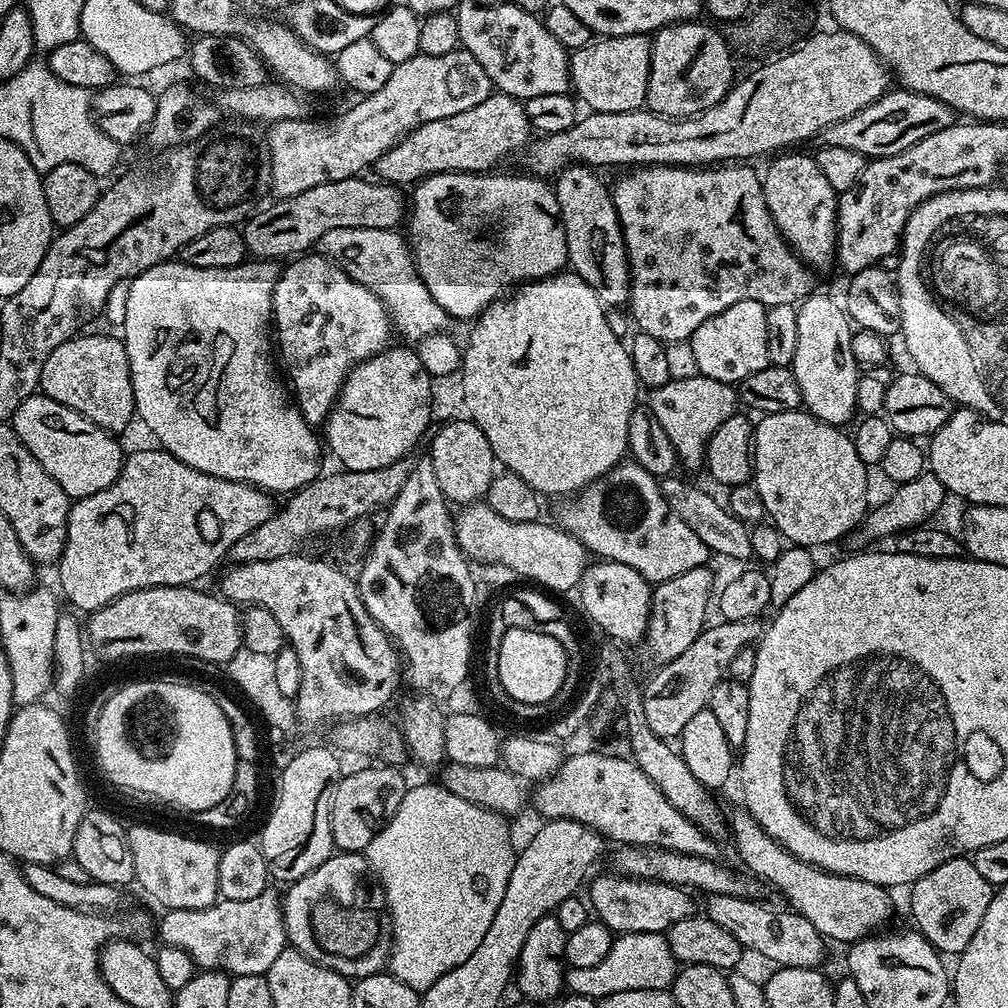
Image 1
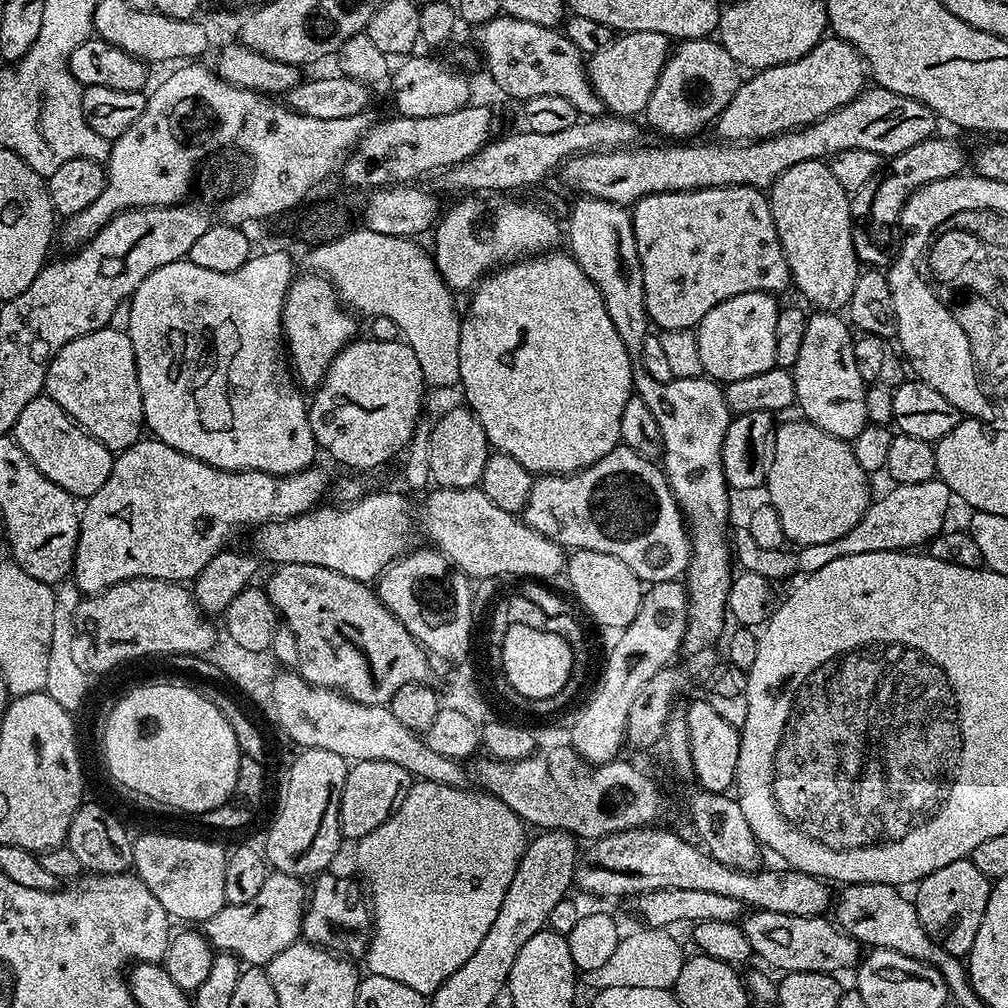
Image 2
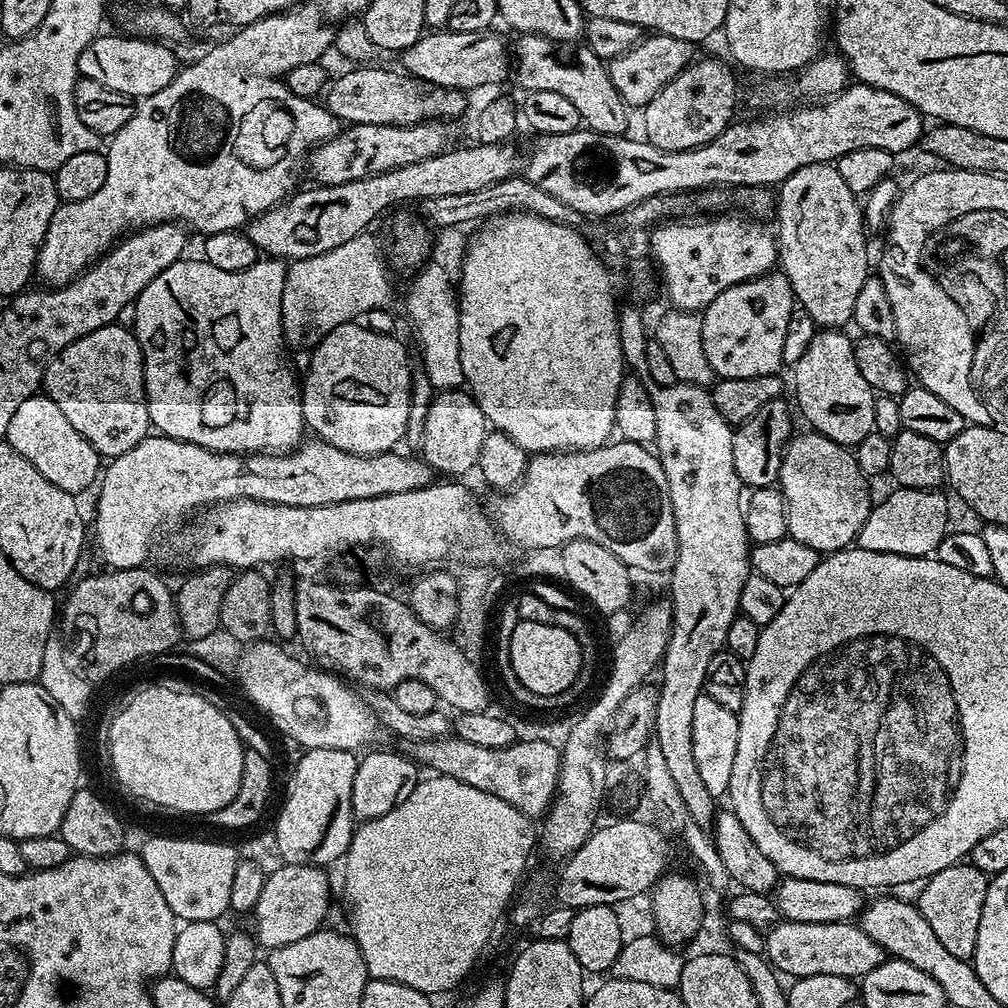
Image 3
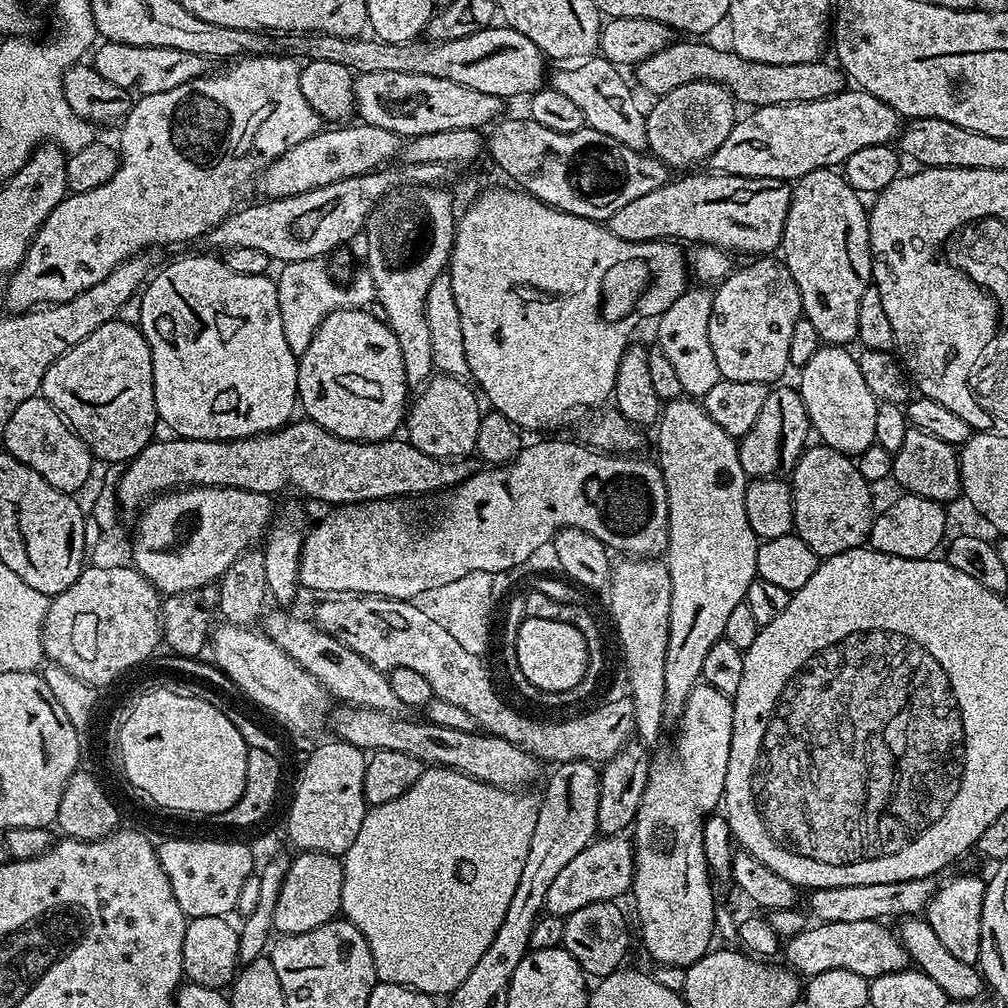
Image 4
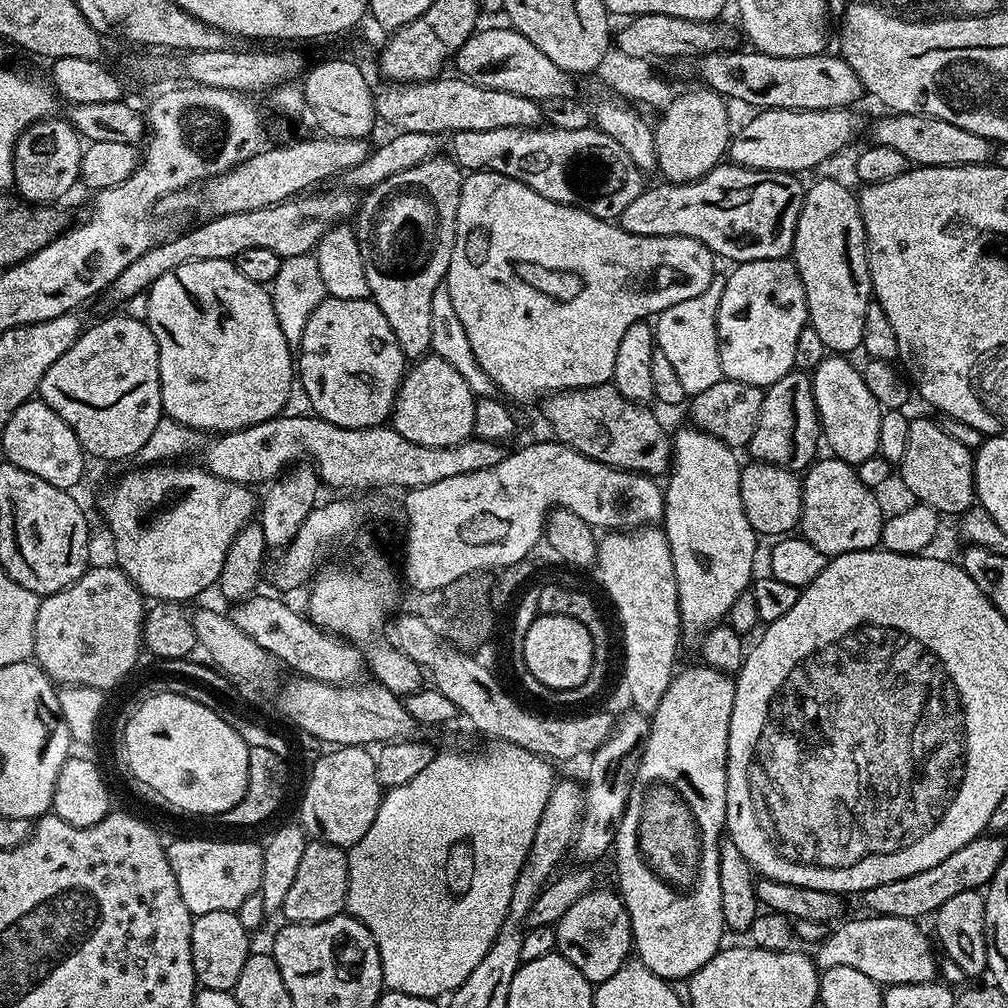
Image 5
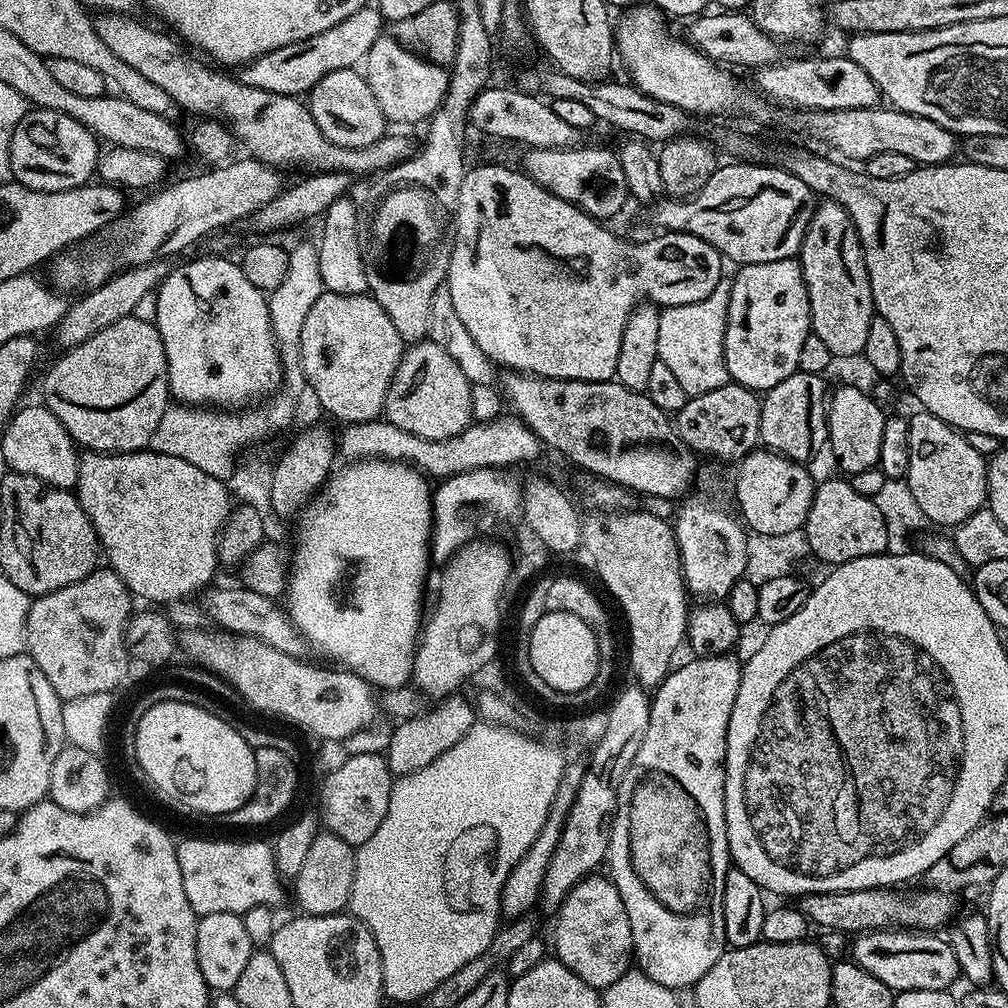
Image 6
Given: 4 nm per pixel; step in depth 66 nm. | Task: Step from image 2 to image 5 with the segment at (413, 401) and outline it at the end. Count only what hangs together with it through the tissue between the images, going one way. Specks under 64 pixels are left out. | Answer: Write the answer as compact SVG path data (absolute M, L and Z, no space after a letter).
M328 296L310 314L306 326L302 330L302 338L298 345L298 384L304 387L304 396L313 413L321 420L330 422L334 426L343 428L379 428L391 417L392 408L396 405L396 391L400 388L400 381L403 380L406 371L406 358L400 349L398 338L394 338L394 330L390 330L390 322L386 322L386 314L378 310L378 306L371 298L363 300L351 300L350 298L336 298Z

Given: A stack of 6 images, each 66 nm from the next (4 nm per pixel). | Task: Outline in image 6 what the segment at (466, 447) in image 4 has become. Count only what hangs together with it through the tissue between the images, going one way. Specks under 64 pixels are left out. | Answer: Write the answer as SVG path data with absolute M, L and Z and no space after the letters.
M427 338L419 340L416 344L407 345L400 356L394 378L390 382L390 390L386 390L383 419L398 426L398 430L418 434L418 438L454 438L473 423L473 387L458 362L442 346Z

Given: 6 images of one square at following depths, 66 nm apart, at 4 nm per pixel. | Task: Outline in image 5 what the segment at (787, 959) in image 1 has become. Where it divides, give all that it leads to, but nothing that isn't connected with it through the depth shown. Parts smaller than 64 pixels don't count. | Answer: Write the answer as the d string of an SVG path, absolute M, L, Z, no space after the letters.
M864 914L861 920L846 920L837 923L829 931L827 938L815 945L814 959L817 969L850 966L853 970L874 978L874 982L878 982L881 986L921 984L937 979L937 949L930 936L928 941L927 934L919 928L921 925L917 921L875 914Z

